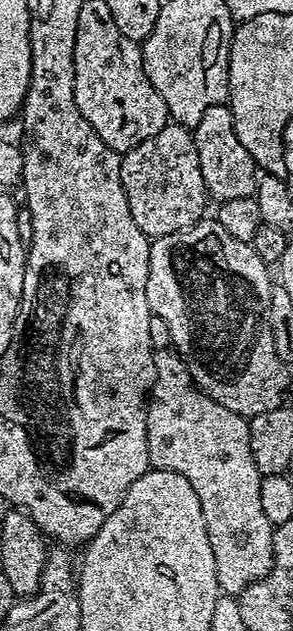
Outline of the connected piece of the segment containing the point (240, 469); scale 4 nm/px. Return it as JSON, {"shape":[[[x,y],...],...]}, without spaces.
{"shape":[[[173,348],[161,350],[154,358],[156,367],[156,379],[154,386],[150,389],[150,396],[146,407],[146,426],[148,427],[148,455],[150,456],[151,466],[155,469],[164,469],[166,471],[176,471],[178,475],[184,475],[188,483],[192,483],[192,489],[196,491],[196,499],[200,499],[200,511],[204,511],[204,527],[208,531],[208,543],[212,543],[212,559],[216,559],[216,579],[218,580],[219,590],[226,595],[237,595],[252,582],[260,577],[265,577],[271,566],[274,565],[274,530],[275,526],[270,524],[268,515],[264,515],[264,506],[260,504],[260,483],[263,475],[256,467],[256,459],[252,459],[252,443],[250,442],[250,422],[245,417],[236,415],[236,411],[228,411],[228,407],[220,407],[211,397],[203,393],[197,385],[194,384],[192,375],[184,363],[184,359]]]}

